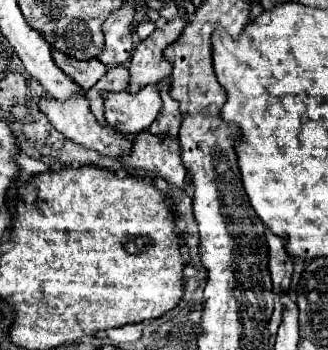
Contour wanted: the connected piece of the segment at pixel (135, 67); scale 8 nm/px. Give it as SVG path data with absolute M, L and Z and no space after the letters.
M177 17L173 21L169 21L163 29L155 29L155 33L151 37L147 37L145 41L141 41L137 45L137 49L133 51L133 57L129 61L129 73L131 73L131 81L129 81L129 93L137 93L143 85L149 83L159 83L163 79L169 77L171 73L171 65L169 61L165 61L163 51L173 45L173 41L177 41L177 37L183 33L185 29L185 19Z

